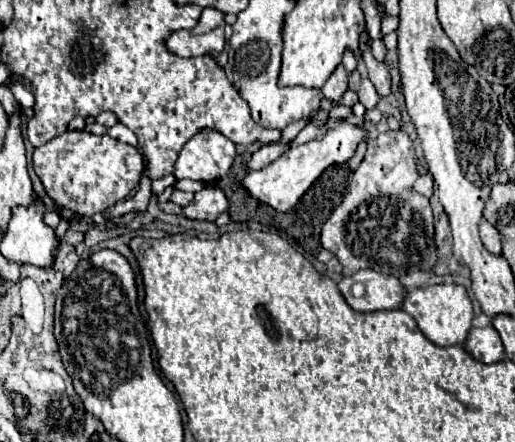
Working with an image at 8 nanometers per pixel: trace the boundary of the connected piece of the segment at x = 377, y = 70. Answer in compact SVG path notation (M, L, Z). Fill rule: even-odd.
M362 34L362 58L366 62L366 68L368 68L368 74L370 74L370 80L378 92L378 96L388 96L390 94L390 72L386 68L384 62L378 62L374 60L370 48L366 46L366 40L368 40L368 34Z

